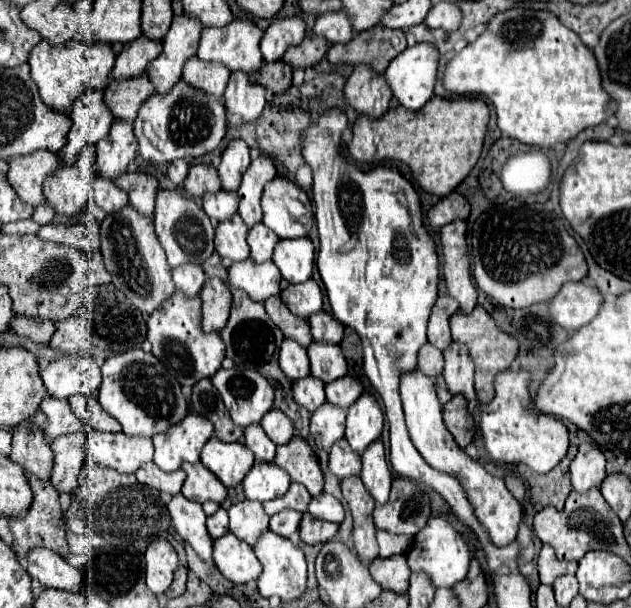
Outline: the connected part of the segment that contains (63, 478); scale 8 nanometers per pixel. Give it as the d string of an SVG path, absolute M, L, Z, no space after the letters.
M75 432L67 436L55 438L51 442L51 450L55 454L55 468L51 472L51 484L59 492L73 492L77 488L77 478L87 454L85 434Z

